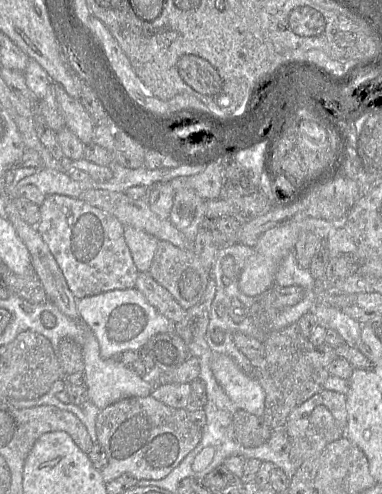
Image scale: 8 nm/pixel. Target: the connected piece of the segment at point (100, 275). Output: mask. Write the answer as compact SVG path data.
M60 194L46 196L39 206L40 221L36 229L57 261L69 289L77 300L112 290L134 288L139 275L124 238L124 225L108 212L91 206L80 198Z

